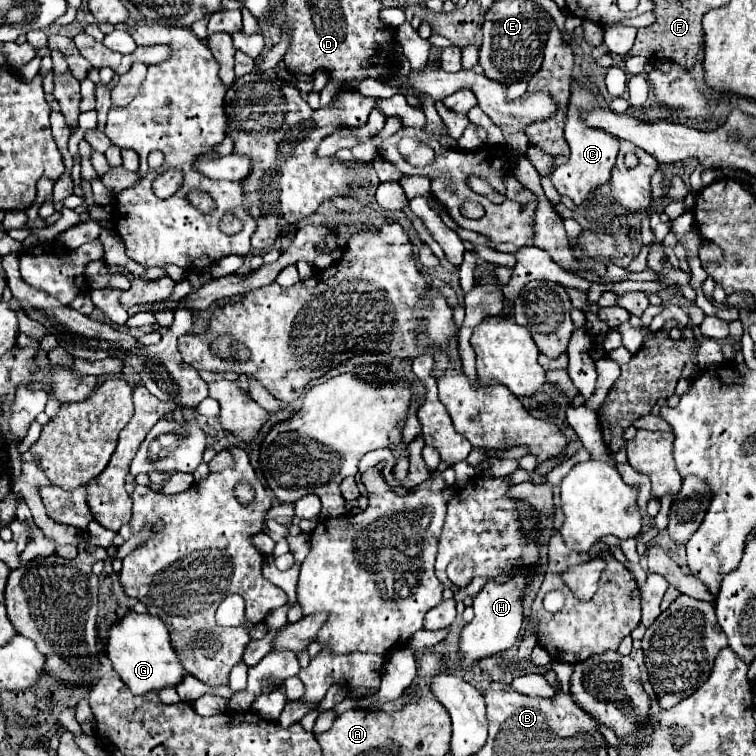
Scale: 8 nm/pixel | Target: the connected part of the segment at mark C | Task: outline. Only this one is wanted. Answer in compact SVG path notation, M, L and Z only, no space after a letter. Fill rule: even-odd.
M588 79L590 85L582 85L582 83L574 83L574 91L570 97L570 105L568 105L568 117L566 117L566 141L570 145L570 157L564 165L558 165L554 169L554 173L550 175L550 181L554 183L554 187L558 189L560 195L566 195L574 201L574 205L580 205L594 189L598 189L600 185L608 183L610 179L610 171L614 167L616 155L618 155L618 139L610 137L608 133L602 133L600 129L590 129L584 125L584 121L578 117L578 111L582 107L598 107L598 99L596 99L596 91L594 91L594 79Z

